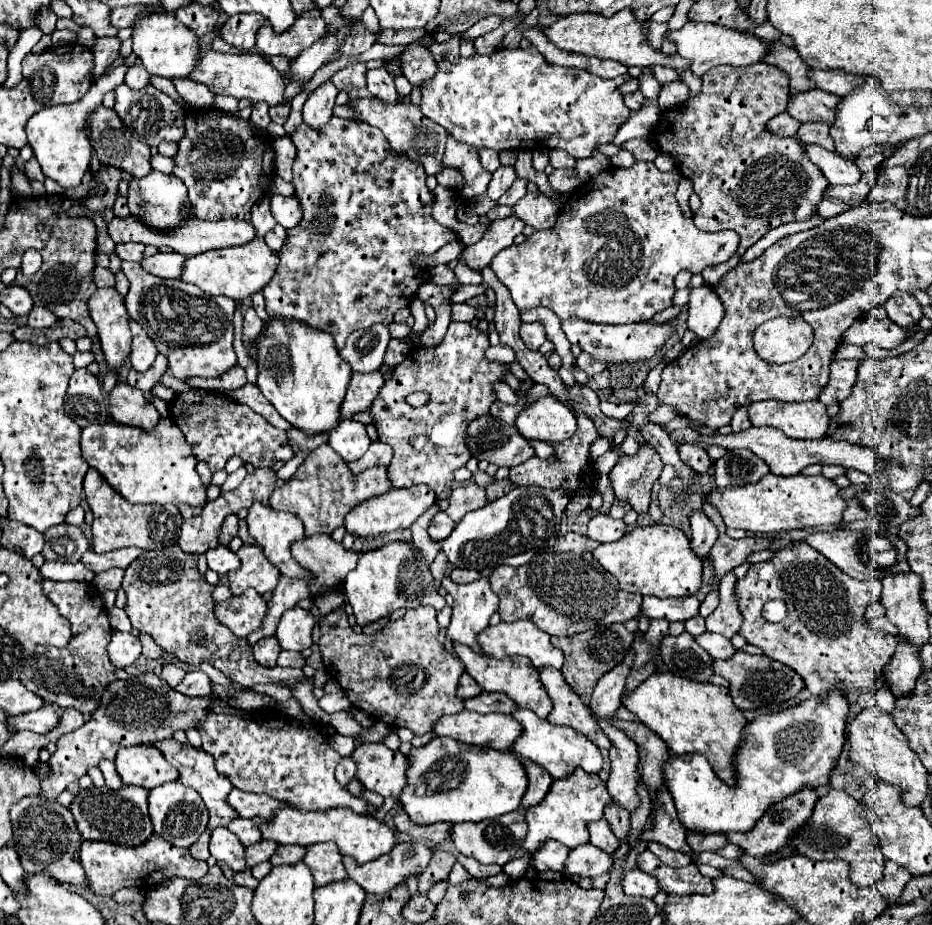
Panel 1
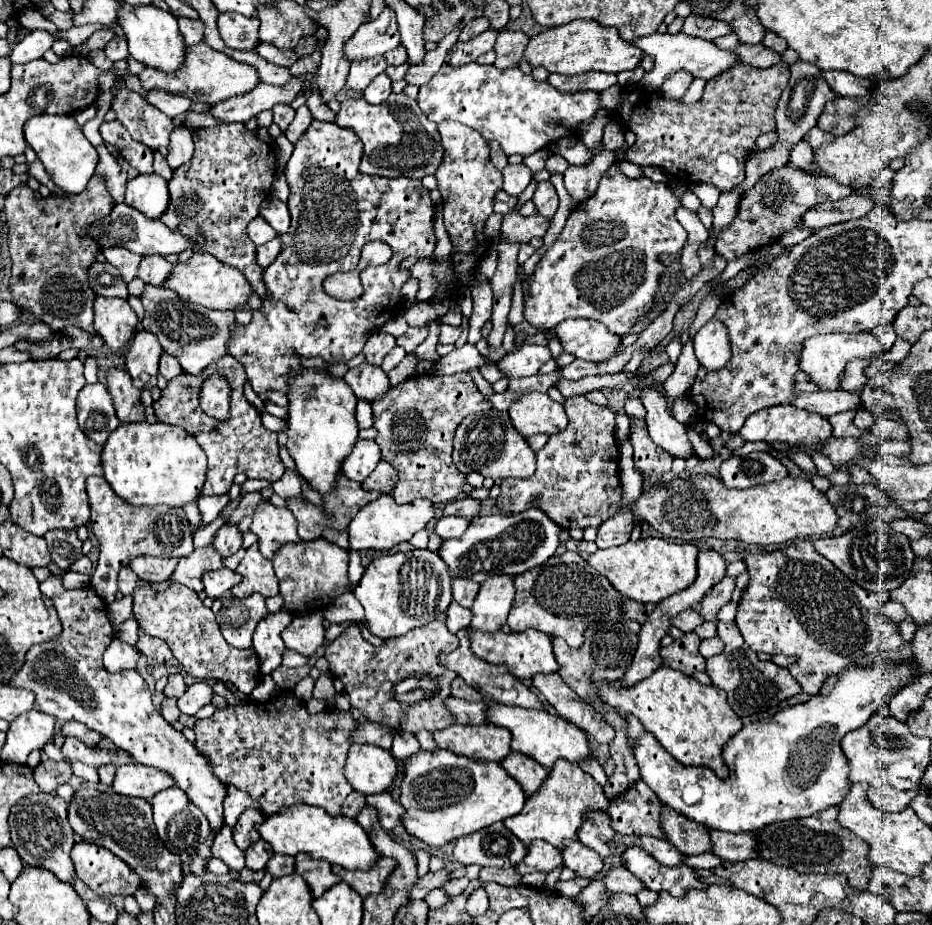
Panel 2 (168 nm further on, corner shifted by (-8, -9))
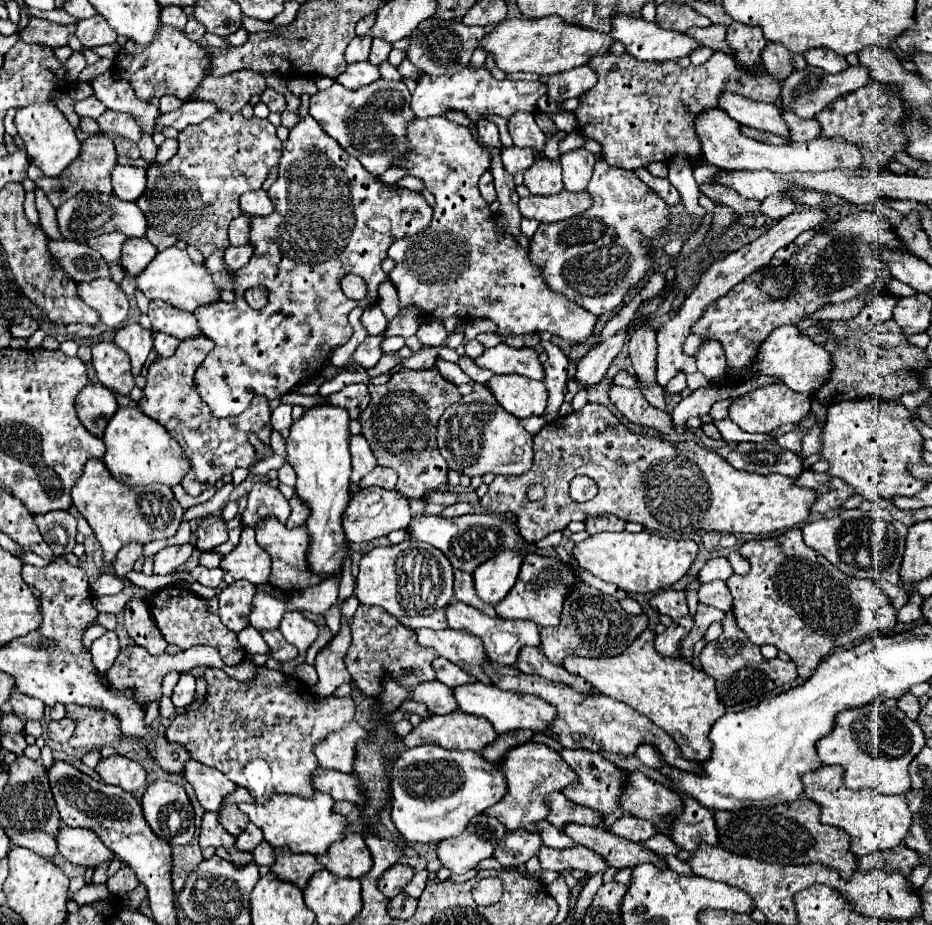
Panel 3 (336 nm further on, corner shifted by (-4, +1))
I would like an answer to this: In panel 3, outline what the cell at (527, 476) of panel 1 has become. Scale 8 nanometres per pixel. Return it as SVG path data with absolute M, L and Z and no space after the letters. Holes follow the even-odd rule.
M588 402L584 408L568 416L560 416L556 422L546 424L534 436L532 470L522 476L496 476L486 496L480 500L480 506L486 514L500 514L500 516L504 512L516 514L522 536L526 540L538 542L550 532L564 530L572 520L586 520L590 516L600 516L604 512L616 514L626 522L640 522L648 530L664 538L676 538L676 540L682 538L684 532L694 532L694 530L768 536L778 530L786 530L806 522L814 502L816 502L816 492L798 486L796 478L788 478L780 474L760 476L760 474L748 474L744 470L736 470L728 466L726 460L720 458L716 452L698 446L696 442L670 444L658 438L650 440L648 436L632 434L628 428L624 428L618 422L618 418L608 410L608 406ZM578 474L588 476L598 484L598 494L584 504L576 504L568 494L568 484ZM534 482L546 486L546 496L538 502L526 500L526 488Z

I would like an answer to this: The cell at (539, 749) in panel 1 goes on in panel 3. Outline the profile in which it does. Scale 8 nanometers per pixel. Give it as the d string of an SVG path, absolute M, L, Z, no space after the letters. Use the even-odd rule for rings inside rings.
M482 682L454 688L454 696L456 696L456 702L462 712L488 718L494 724L494 730L498 734L514 732L514 730L532 730L534 734L546 734L550 722L556 718L556 708L538 696L508 692L508 690L500 690L496 686L486 686Z

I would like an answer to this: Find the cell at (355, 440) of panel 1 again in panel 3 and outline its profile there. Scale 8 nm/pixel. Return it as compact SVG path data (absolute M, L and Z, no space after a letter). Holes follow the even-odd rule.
M362 434L350 438L350 454L352 454L352 482L358 484L364 474L374 470L376 458L370 450L368 440Z

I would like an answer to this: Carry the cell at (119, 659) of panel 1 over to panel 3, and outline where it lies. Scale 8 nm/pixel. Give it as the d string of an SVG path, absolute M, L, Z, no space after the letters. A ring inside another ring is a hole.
M108 630L104 636L100 636L98 640L92 642L92 662L94 666L98 668L98 672L106 672L114 660L118 658L120 654L120 642L118 642L118 636L114 630Z

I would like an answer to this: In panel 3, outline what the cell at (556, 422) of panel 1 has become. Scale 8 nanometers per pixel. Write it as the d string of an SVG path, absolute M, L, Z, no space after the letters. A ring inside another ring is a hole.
M492 376L488 388L498 404L520 420L540 416L546 408L548 392L538 380L526 376Z

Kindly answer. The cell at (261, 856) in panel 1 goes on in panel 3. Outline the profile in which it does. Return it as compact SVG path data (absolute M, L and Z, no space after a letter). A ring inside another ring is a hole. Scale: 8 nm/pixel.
M248 824L248 828L238 836L238 842L236 842L236 848L242 850L242 852L254 852L254 848L262 842L262 832L260 828L256 828L254 824Z

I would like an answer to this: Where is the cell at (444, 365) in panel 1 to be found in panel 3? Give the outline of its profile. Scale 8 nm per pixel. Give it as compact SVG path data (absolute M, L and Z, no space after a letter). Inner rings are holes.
M436 368L432 370L400 370L390 376L386 384L368 384L370 390L370 404L364 414L358 418L362 422L362 434L370 442L372 452L380 466L388 466L398 472L396 492L404 494L406 498L424 498L428 492L446 486L448 482L448 464L442 460L438 444L436 444L436 428L438 420L444 410L462 398L458 386L454 382L444 380Z

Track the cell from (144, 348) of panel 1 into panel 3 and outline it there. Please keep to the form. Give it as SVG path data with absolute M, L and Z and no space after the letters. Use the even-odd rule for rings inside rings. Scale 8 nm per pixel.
M126 324L116 332L114 342L130 356L132 374L134 376L142 374L142 366L152 350L152 342L154 342L152 330L146 330L140 324Z

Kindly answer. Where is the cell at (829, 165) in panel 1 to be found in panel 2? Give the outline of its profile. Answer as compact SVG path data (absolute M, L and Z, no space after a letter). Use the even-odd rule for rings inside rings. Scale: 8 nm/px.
M796 142L790 150L790 162L802 170L812 170L812 148L808 146L808 142Z

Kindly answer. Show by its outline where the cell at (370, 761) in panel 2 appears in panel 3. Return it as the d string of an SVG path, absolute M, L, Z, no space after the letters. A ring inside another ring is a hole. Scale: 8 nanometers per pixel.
M356 722L348 724L348 728L328 736L324 744L318 744L316 758L322 768L336 770L344 774L354 774L354 762L356 762L356 748L360 742L368 740L368 732L358 726Z

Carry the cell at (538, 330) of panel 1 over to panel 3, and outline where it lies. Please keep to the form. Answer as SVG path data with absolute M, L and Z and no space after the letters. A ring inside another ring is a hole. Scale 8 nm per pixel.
M500 342L498 346L488 348L480 358L476 358L476 364L492 370L494 374L520 374L534 380L544 378L544 368L538 360L538 352L530 346L510 348Z

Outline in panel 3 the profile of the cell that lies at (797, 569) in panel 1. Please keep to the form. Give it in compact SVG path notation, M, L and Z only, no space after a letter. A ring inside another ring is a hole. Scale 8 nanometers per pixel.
M792 528L776 538L766 540L750 540L740 546L740 556L750 562L750 572L744 576L732 576L726 580L734 604L732 612L740 626L740 630L758 646L774 644L778 650L784 650L790 660L796 664L798 676L802 680L808 680L820 660L824 660L830 652L850 648L872 634L890 634L896 626L896 608L892 608L892 602L884 592L868 578L852 578L840 572L834 564L824 560L820 552L814 552L808 548L802 540L800 528Z

